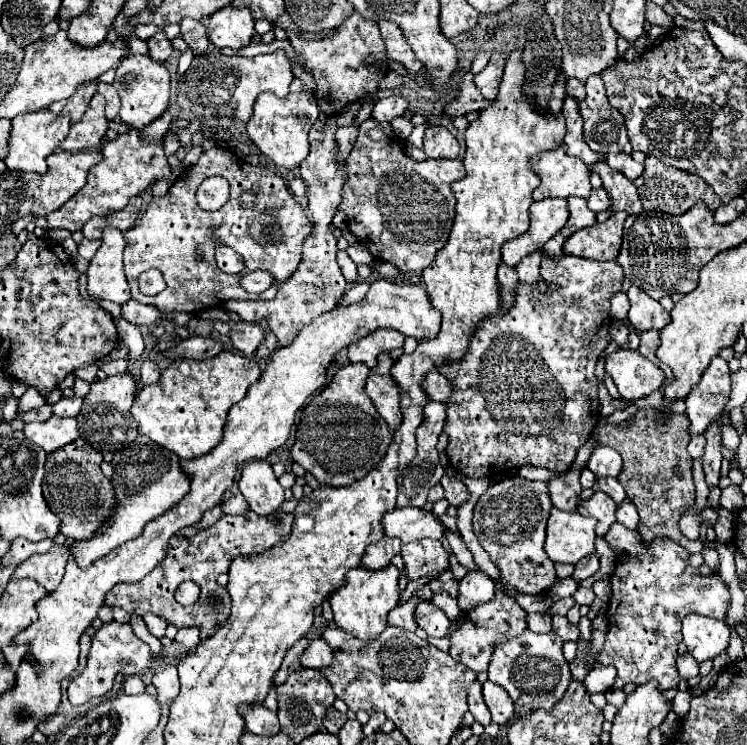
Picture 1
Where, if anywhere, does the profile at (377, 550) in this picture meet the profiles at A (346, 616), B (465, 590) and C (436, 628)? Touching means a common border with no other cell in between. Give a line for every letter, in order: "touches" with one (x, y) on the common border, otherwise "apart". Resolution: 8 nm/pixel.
A: touches (375, 568)
B: apart
C: apart

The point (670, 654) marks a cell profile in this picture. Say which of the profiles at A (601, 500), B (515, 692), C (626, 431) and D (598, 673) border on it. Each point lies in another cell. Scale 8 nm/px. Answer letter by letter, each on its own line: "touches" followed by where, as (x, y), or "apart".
A: touches (609, 527)
B: touches (569, 670)
C: touches (653, 540)
D: touches (602, 664)

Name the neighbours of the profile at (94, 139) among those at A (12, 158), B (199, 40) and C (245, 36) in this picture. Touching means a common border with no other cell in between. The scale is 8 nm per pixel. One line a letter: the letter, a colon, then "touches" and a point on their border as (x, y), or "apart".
A: touches (66, 137)
B: apart
C: apart

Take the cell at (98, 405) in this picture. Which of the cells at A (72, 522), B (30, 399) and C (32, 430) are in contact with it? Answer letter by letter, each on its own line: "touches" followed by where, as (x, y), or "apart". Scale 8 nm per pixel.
A: touches (91, 444)
B: apart
C: touches (77, 426)

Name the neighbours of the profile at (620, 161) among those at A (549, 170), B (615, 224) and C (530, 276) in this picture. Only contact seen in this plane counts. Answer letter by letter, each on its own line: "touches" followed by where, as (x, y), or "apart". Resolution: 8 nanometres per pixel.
A: apart
B: apart
C: apart

